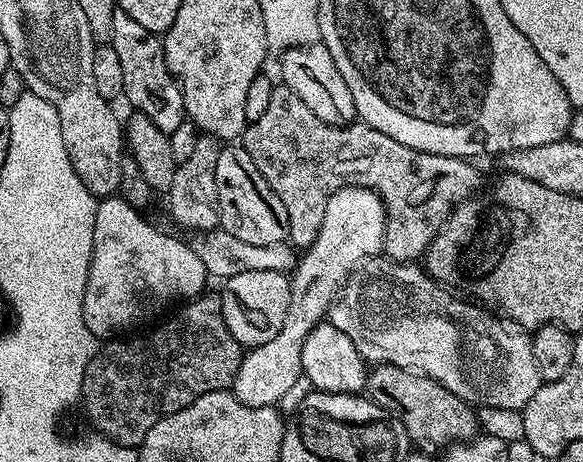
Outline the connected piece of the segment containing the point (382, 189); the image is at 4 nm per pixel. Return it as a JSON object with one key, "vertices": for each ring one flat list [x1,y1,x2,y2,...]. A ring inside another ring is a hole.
{"vertices":[[276,84,273,88,269,108,265,108,261,120,248,122,241,145,245,152,249,152,253,164,257,164,261,176,265,176,269,188,273,188,281,204,285,204,285,212,289,215,287,237,295,248,310,248,315,242,321,220,325,220,325,204,329,204,336,192,346,186,366,186,379,195,387,210,387,227,383,233,386,257,392,262,415,262,420,256,426,255,429,244,439,234,451,211,466,198,480,193,485,186,482,176,475,171,474,161,414,150,393,140,393,136,385,136,385,132,377,132,377,128,368,126,362,120,345,126,325,124,325,120,309,112,301,96,282,84]]}

